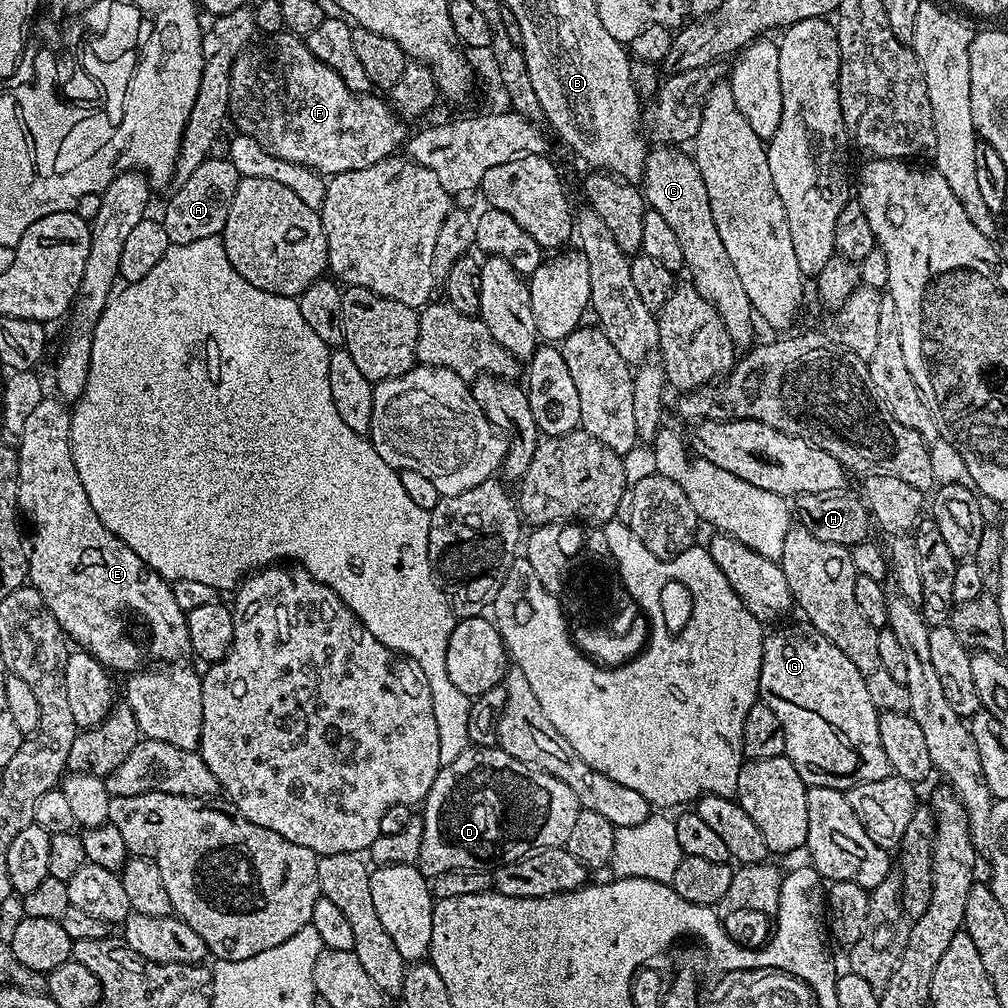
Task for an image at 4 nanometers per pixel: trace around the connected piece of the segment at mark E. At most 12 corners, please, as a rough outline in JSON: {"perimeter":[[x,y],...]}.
{"perimeter":[[69,405],[18,438],[31,587],[113,673],[189,651],[172,584],[102,526]]}

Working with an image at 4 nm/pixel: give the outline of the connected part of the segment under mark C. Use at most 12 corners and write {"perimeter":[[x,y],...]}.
{"perimeter":[[676,146],[644,159],[642,193],[678,234],[691,284],[751,349],[754,309]]}

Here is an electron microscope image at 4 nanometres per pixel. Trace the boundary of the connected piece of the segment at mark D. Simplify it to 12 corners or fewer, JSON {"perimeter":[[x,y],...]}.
{"perimeter":[[498,746],[443,765],[429,878],[563,848],[574,790]]}

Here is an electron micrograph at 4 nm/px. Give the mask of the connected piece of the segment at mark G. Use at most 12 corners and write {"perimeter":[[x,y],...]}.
{"perimeter":[[807,622],[764,641],[759,699],[809,788],[892,772],[858,666]]}

